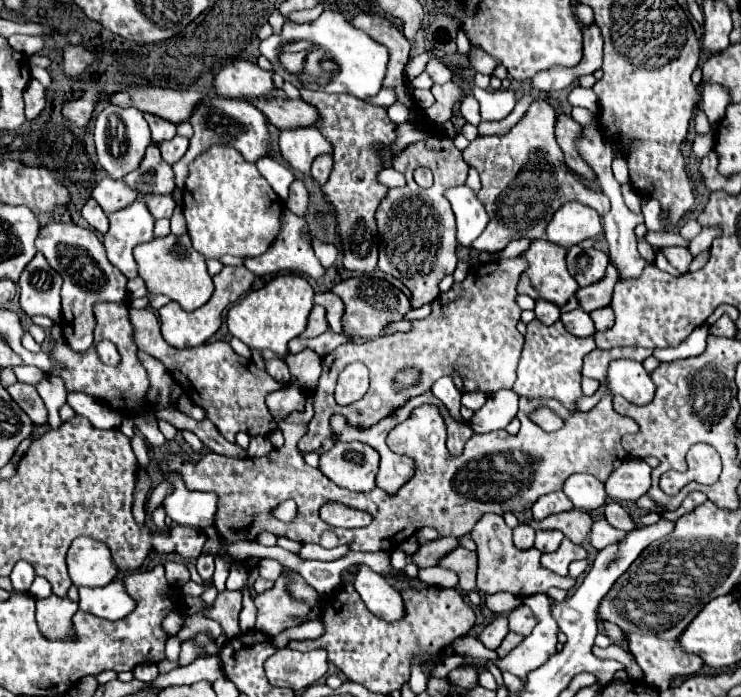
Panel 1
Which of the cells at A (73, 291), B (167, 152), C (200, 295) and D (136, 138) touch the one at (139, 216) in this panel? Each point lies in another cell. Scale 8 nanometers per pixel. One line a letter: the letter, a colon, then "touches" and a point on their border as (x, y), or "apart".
A: touches (111, 263)
B: apart
C: touches (134, 256)
D: apart

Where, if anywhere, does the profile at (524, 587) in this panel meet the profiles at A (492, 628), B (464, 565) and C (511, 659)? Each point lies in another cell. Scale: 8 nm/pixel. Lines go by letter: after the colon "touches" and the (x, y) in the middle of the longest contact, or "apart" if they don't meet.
A: apart
B: touches (477, 570)
C: touches (534, 594)

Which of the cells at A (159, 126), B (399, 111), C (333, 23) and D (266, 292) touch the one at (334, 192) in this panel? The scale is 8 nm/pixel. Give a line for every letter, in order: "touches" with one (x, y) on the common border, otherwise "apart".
A: apart
B: touches (389, 117)
C: touches (340, 93)
D: apart

